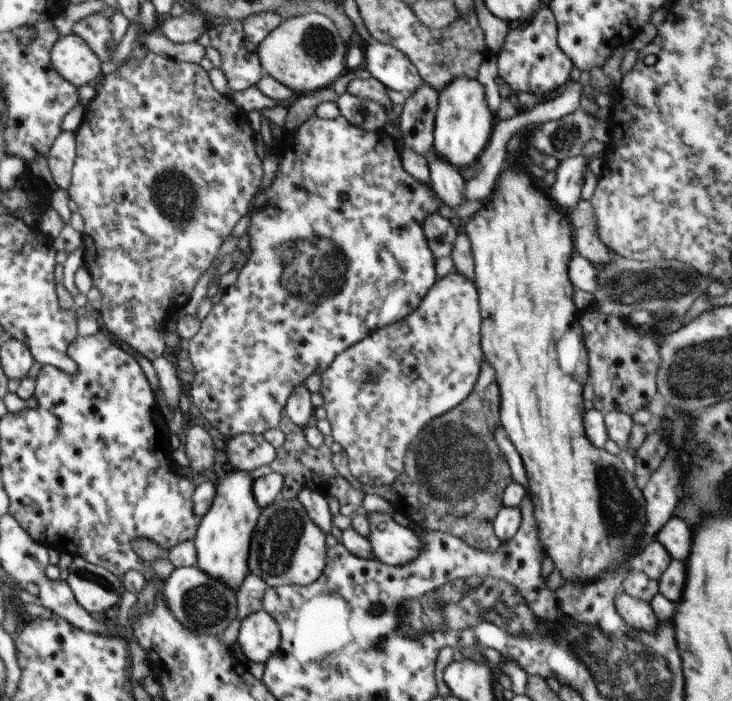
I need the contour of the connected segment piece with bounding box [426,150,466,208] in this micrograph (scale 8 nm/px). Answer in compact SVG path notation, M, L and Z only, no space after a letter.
M430 150L426 157L430 171L430 186L436 192L436 196L445 206L450 206L450 208L460 206L466 200L464 178L452 164L436 156L434 150Z

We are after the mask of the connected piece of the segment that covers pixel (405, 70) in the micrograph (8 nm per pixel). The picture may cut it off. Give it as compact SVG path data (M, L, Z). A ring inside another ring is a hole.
M374 42L367 46L364 57L371 76L386 88L407 95L424 84L416 65L395 46Z

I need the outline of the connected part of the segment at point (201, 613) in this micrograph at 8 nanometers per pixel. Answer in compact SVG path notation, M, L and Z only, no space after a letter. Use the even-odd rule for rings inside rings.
M198 565L175 568L165 580L163 597L176 620L186 628L204 636L220 636L236 618L236 591L224 586L220 580L210 578Z

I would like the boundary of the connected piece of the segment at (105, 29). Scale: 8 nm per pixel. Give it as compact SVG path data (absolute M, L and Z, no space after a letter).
M94 13L76 22L73 26L73 33L77 34L92 52L98 56L100 62L109 62L112 56L112 33L109 18Z

